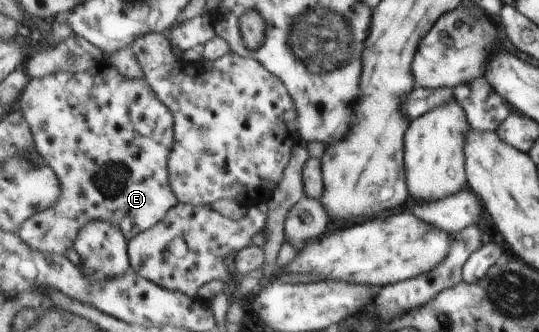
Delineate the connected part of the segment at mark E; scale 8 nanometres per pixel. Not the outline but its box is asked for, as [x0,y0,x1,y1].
[16,61,180,255]

